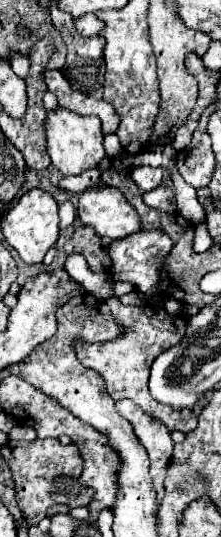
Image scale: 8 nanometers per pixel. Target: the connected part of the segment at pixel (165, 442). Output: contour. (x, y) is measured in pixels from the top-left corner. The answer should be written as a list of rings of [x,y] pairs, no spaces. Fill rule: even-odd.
[[[117,400],[115,406],[117,406],[117,412],[125,420],[131,422],[135,436],[145,446],[149,460],[151,460],[153,486],[155,486],[159,500],[163,500],[163,492],[165,492],[163,490],[163,478],[165,478],[171,454],[173,454],[173,440],[171,440],[167,426],[163,422],[151,418],[143,410],[139,410],[139,406],[131,400]]]

